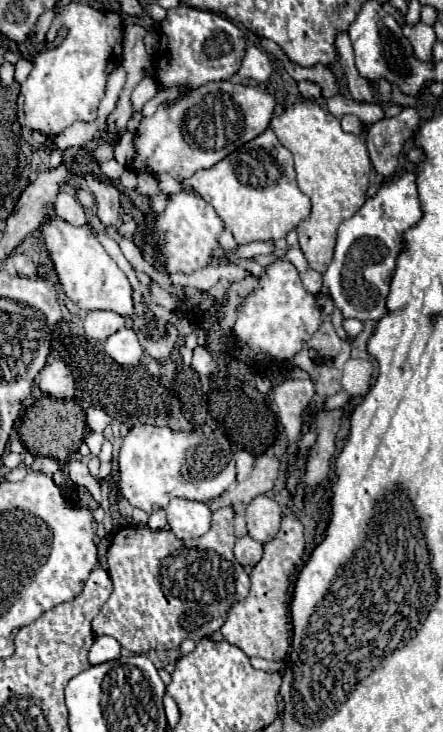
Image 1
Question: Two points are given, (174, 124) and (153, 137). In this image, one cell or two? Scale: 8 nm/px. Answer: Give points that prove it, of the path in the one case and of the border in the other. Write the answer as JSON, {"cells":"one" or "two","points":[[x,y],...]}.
{"cells":"one","points":[[162,125]]}

